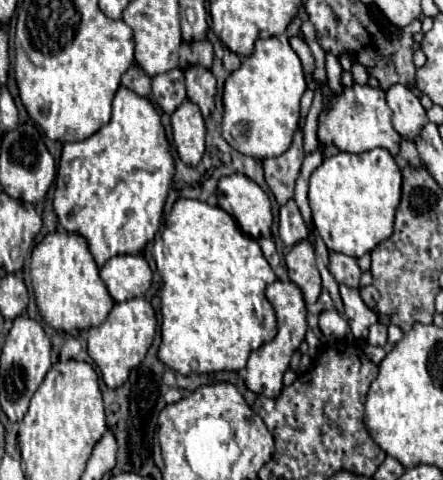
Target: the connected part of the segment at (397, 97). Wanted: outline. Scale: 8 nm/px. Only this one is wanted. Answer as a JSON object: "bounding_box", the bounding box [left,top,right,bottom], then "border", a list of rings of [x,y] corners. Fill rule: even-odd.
{"bounding_box":[385,83,427,139],"border":[[[401,83],[391,85],[385,93],[387,105],[393,111],[395,131],[405,139],[413,139],[413,135],[417,135],[417,131],[421,131],[421,127],[427,123],[423,105],[413,95],[413,91]]]}

